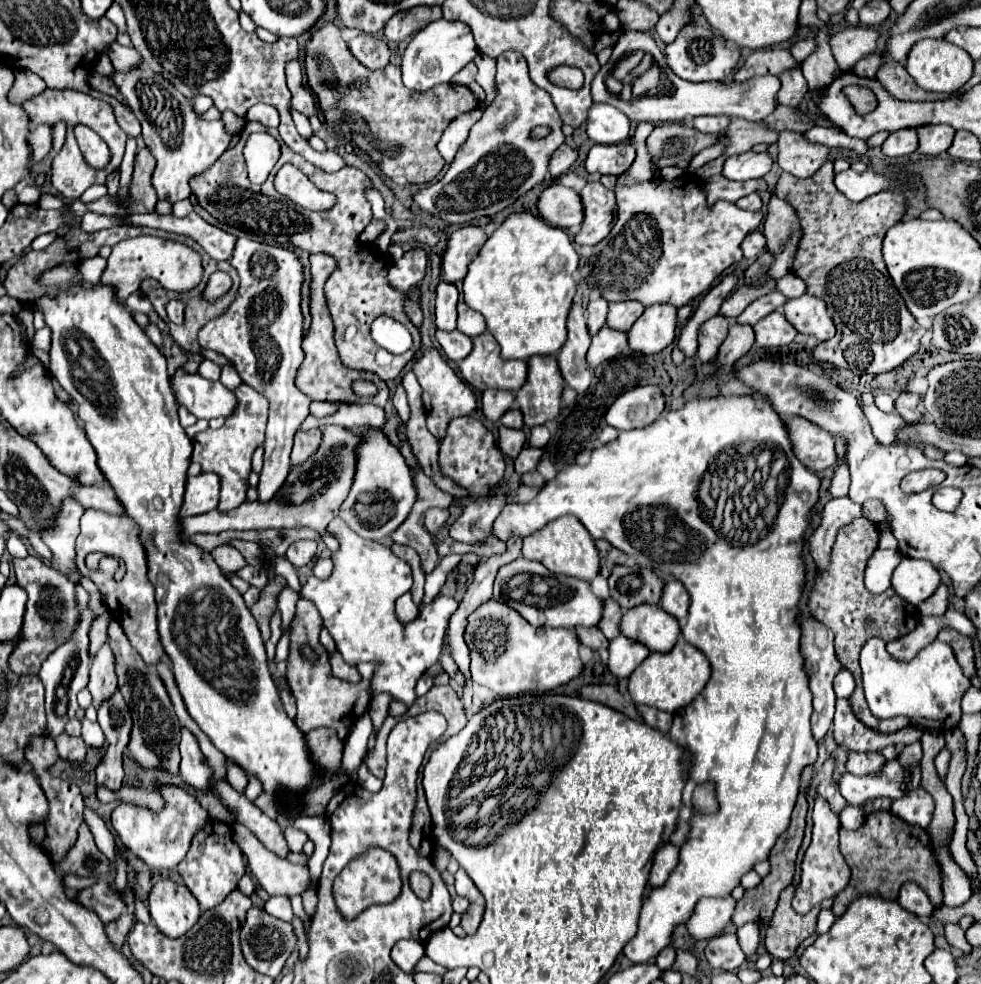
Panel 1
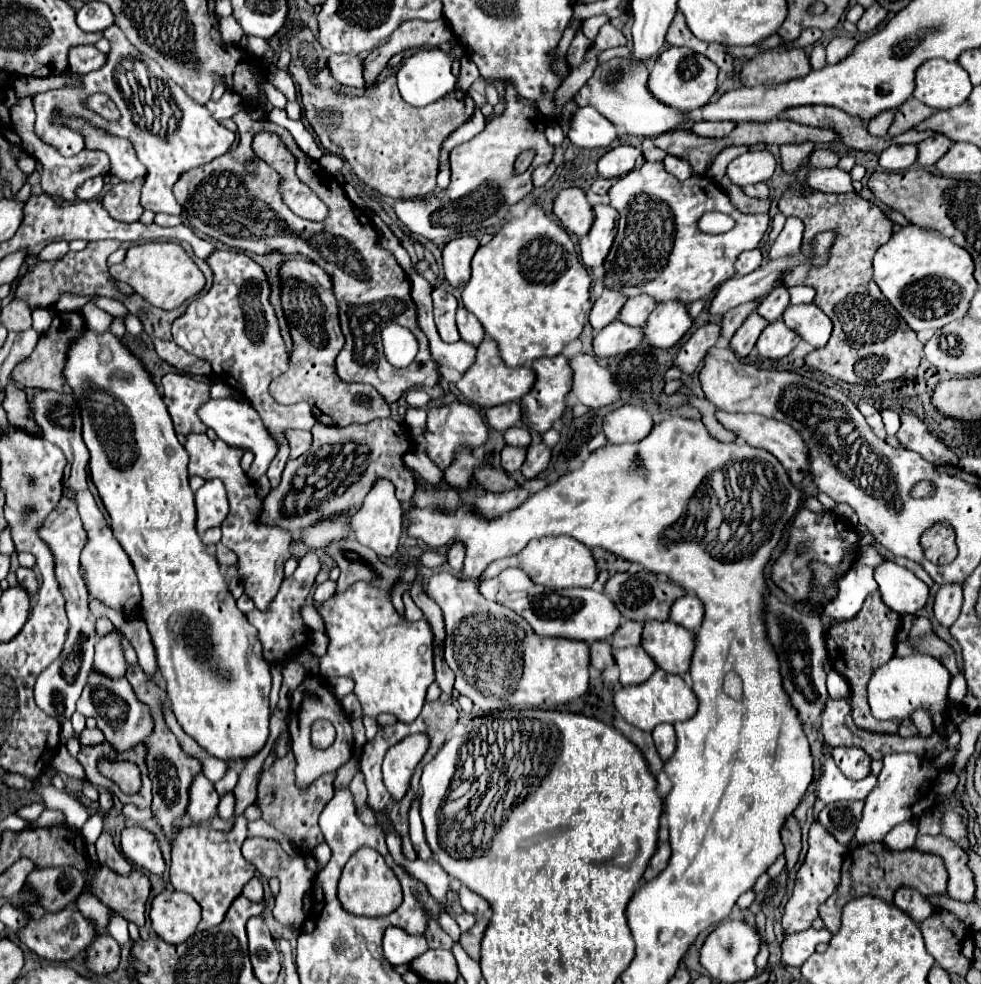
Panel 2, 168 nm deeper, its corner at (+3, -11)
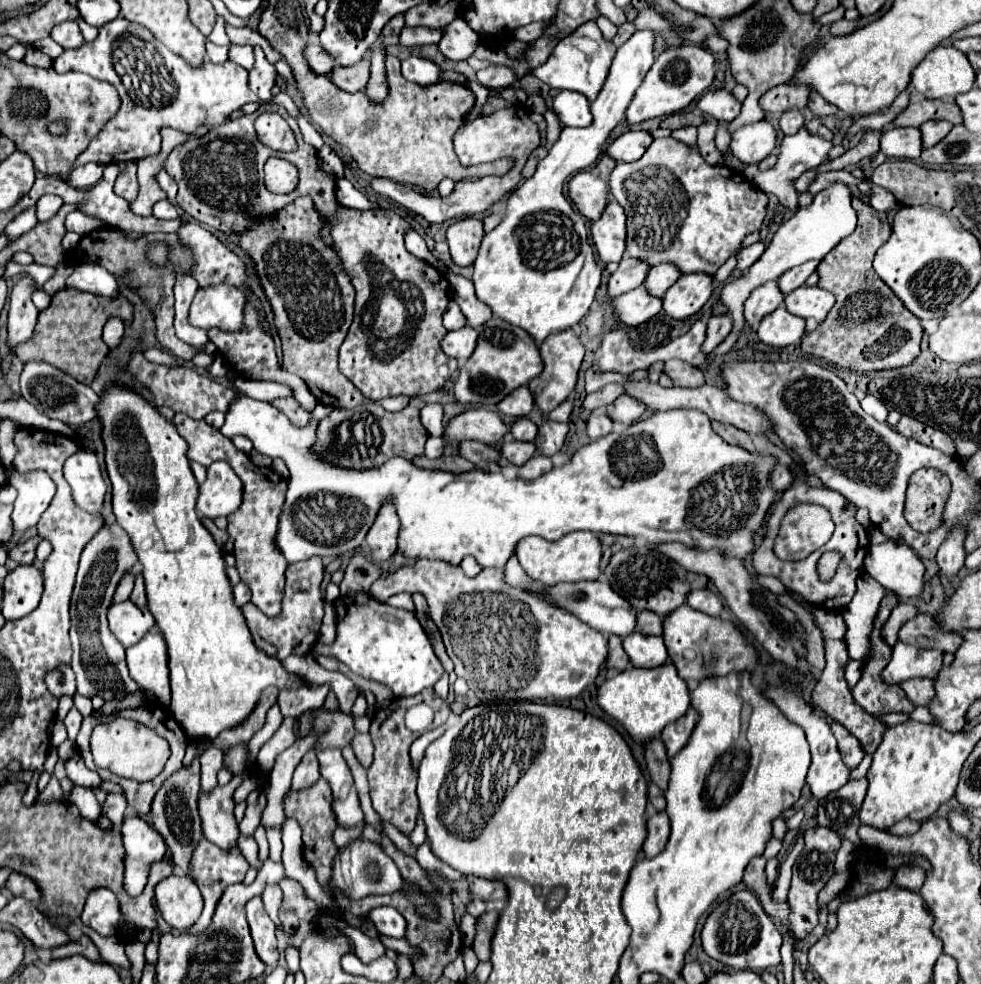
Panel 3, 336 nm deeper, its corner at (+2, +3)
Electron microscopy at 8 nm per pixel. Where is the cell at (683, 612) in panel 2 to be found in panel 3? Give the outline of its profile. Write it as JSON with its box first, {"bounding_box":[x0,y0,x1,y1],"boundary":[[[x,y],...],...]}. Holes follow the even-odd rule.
{"bounding_box":[686,589,724,615],"boundary":[[[696,589],[692,593],[686,595],[686,603],[696,609],[696,611],[702,611],[706,615],[720,615],[722,609],[724,609],[724,603],[720,599],[718,593],[710,591],[710,589]]]}

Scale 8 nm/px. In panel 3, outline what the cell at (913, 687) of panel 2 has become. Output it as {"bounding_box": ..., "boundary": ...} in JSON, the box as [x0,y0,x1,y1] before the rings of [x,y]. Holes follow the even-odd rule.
{"bounding_box":[882,643,942,685],"boundary":[[[896,643],[890,663],[882,669],[886,685],[900,685],[908,679],[930,677],[934,679],[942,669],[942,651],[922,649],[906,643]]]}

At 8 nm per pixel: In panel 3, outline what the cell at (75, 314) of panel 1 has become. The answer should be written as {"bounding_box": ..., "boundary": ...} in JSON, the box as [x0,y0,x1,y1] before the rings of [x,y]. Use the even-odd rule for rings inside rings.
{"bounding_box":[96,383,304,739],"boundary":[[[110,383],[104,387],[96,413],[102,423],[102,441],[106,447],[104,459],[112,483],[112,509],[144,567],[142,575],[146,581],[148,609],[168,645],[172,717],[182,725],[188,737],[214,739],[222,731],[246,721],[266,687],[276,685],[278,689],[300,689],[304,681],[298,675],[290,675],[278,659],[268,657],[254,647],[246,617],[232,597],[222,549],[214,543],[196,513],[198,483],[186,455],[188,443],[180,437],[176,425],[162,417],[156,405],[144,399],[136,389],[122,383]]]}

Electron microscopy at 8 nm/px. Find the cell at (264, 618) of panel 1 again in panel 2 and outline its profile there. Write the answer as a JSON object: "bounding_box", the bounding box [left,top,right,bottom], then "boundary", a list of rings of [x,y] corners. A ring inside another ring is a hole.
{"bounding_box":[247,555,321,663],"boundary":[[[305,555],[301,561],[299,561],[299,567],[297,571],[291,575],[291,579],[285,579],[281,589],[279,589],[279,595],[275,597],[275,601],[271,603],[271,609],[269,611],[259,611],[259,609],[253,609],[251,613],[247,613],[247,621],[257,629],[259,633],[259,641],[261,641],[261,647],[263,647],[263,659],[267,663],[285,663],[289,661],[289,653],[293,649],[301,649],[307,645],[307,637],[309,637],[309,631],[301,619],[301,607],[305,605],[305,599],[307,595],[311,593],[313,585],[315,585],[315,577],[317,573],[321,571],[321,563],[319,563],[319,557],[317,555]]]}

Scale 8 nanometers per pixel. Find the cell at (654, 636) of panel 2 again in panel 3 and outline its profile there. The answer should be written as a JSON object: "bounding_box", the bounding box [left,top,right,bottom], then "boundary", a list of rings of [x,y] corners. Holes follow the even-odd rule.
{"bounding_box":[662,605,756,679],"boundary":[[[682,605],[676,611],[668,613],[662,623],[662,639],[672,657],[682,679],[704,679],[710,675],[726,675],[730,671],[746,671],[756,669],[756,653],[746,645],[742,633],[730,621],[722,621],[720,617],[710,617],[700,611],[694,611],[690,605]]]}

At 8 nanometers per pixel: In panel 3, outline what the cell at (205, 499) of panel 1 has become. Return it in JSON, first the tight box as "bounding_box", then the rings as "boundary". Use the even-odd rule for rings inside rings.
{"bounding_box":[198,461,242,519],"boundary":[[[216,461],[208,467],[208,477],[200,485],[198,513],[208,519],[226,517],[242,503],[242,483],[228,463]]]}

